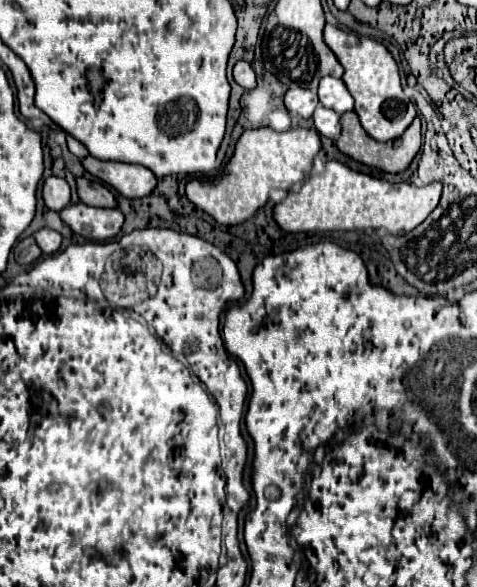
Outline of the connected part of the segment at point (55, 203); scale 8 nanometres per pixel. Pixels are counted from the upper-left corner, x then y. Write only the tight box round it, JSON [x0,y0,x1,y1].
[41,176,71,212]

